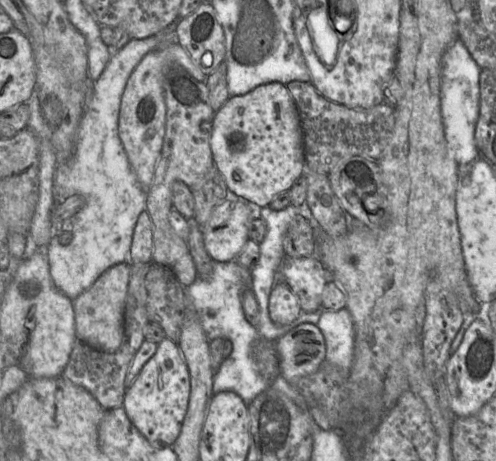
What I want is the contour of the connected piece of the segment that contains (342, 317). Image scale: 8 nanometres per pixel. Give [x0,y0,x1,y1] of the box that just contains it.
[316,310,355,369]

